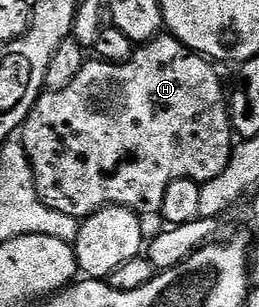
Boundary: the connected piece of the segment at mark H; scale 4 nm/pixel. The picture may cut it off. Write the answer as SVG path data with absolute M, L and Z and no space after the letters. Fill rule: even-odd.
M169 33L159 34L158 38L143 43L134 54L124 63L108 63L97 57L86 61L80 73L76 73L72 85L68 89L46 91L36 101L32 113L26 118L20 138L28 161L32 165L32 173L36 181L36 189L40 193L42 203L60 213L72 216L73 219L83 220L109 205L112 207L126 207L130 211L137 211L139 216L157 216L164 205L164 189L172 185L174 179L195 179L198 183L208 183L216 178L230 164L230 156L236 147L236 136L230 125L230 108L228 106L227 88L222 88L222 79L214 72L215 64L205 55L197 55L189 51L185 45Z

